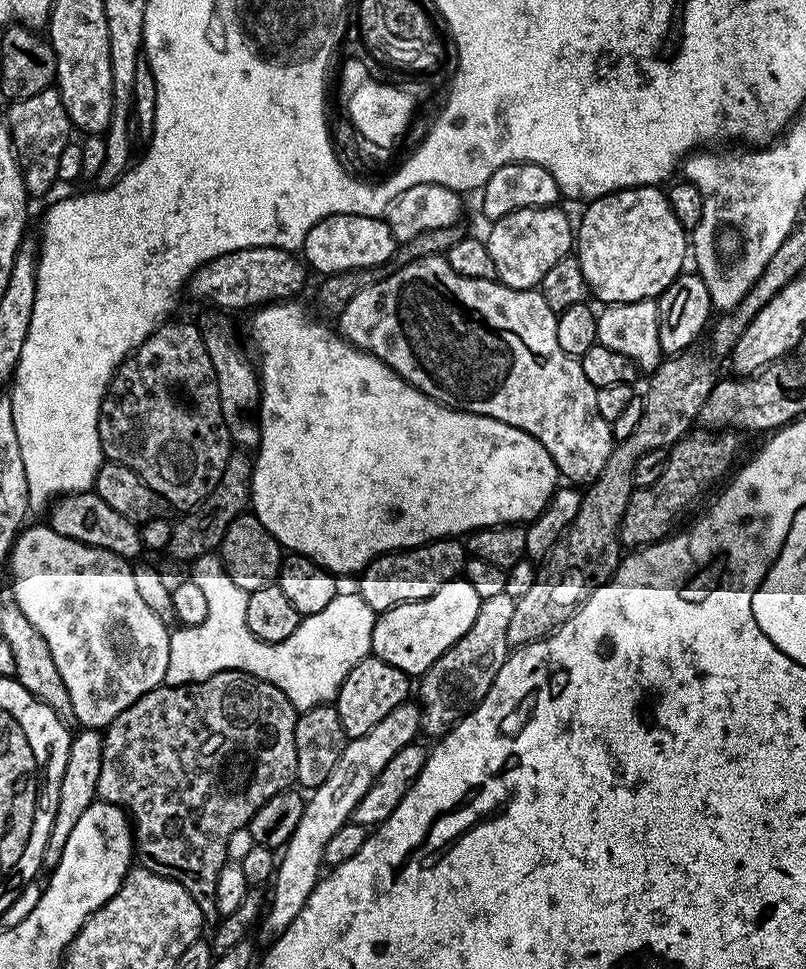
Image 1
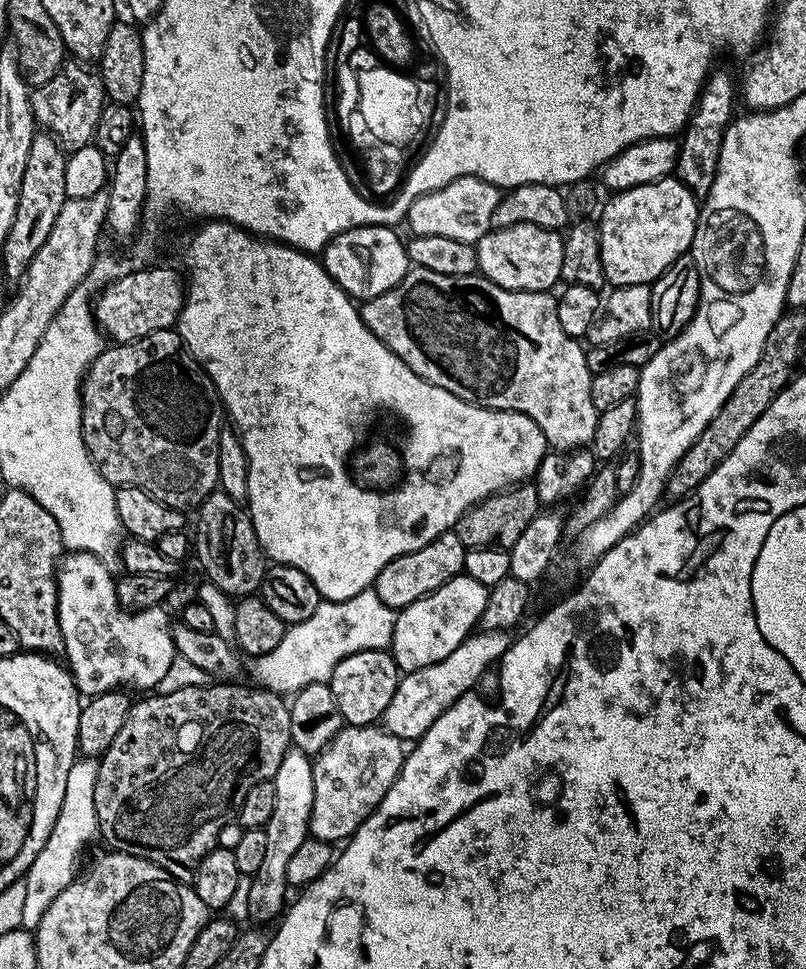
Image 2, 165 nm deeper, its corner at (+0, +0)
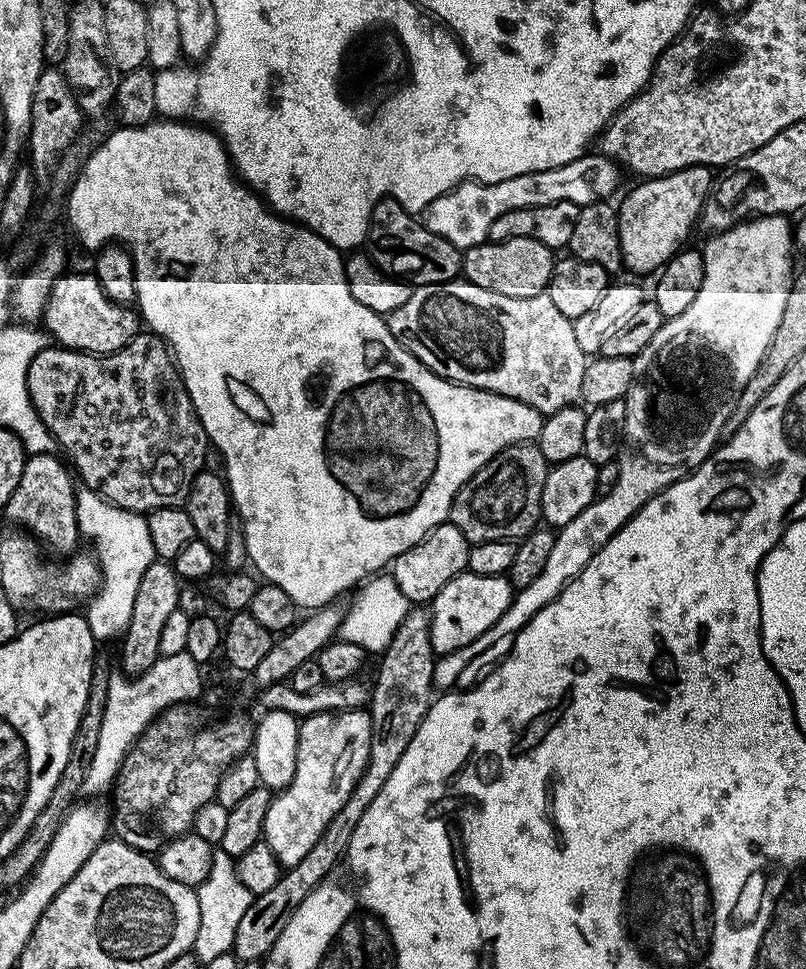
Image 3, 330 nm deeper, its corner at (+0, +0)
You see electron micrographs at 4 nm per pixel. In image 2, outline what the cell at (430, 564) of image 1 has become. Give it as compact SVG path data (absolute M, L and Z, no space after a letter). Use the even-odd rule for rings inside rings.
M449 530L426 546L386 562L386 566L382 566L378 574L374 590L378 598L386 602L386 606L393 610L405 608L410 606L410 602L418 602L418 598L429 596L434 590L446 586L446 582L450 582L455 576L461 575L467 553L468 549L464 547L462 538L458 538L456 531Z

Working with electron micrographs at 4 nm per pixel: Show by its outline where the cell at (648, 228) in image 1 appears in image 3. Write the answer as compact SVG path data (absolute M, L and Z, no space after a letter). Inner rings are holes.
M695 164L668 176L645 179L624 201L619 201L618 238L623 267L632 272L655 273L681 251L688 231L697 227L713 179L711 167Z

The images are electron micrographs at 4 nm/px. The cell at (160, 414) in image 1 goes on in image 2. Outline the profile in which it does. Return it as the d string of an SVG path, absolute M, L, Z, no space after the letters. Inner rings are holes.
M167 328L166 330L154 330L146 334L146 338L126 342L125 344L113 343L105 347L103 352L98 354L98 358L88 367L84 377L84 387L82 389L82 411L80 414L80 427L84 429L84 445L88 451L88 456L94 462L94 466L113 486L138 486L146 490L158 502L166 502L166 506L188 510L188 507L199 505L200 501L212 492L217 491L219 478L219 434L222 429L220 419L225 419L226 413L220 403L220 396L216 392L214 382L208 376L208 371L203 364L192 356L184 346L184 339L179 331Z

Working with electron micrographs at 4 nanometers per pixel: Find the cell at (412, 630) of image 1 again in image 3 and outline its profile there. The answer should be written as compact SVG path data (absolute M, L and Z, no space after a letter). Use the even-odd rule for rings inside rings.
M465 570L458 578L446 582L446 586L442 586L440 593L430 602L430 638L436 653L453 652L486 634L486 630L502 618L513 595L514 589L507 575L483 576Z

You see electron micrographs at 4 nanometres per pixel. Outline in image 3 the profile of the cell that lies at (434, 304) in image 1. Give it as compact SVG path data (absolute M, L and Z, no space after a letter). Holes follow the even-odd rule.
M457 278L448 284L413 287L409 300L386 319L390 334L394 334L400 345L410 350L422 366L456 384L526 402L526 406L544 416L571 408L580 400L582 370L586 370L588 360L574 338L573 320L555 308L547 291L530 298L510 298L510 294L498 294Z

